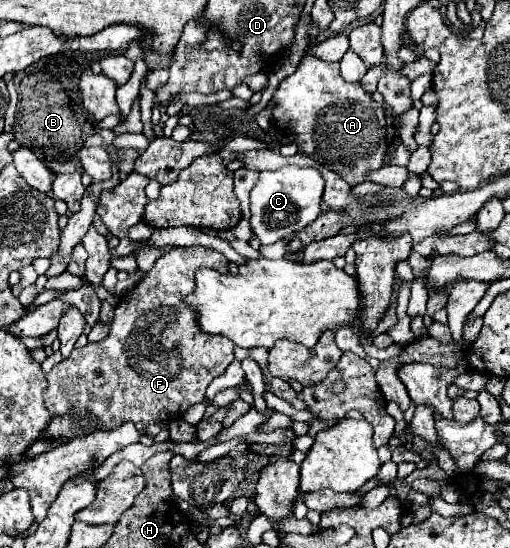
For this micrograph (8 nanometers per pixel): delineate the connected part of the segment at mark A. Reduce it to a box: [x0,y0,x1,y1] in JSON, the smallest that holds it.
[274,55,388,185]

